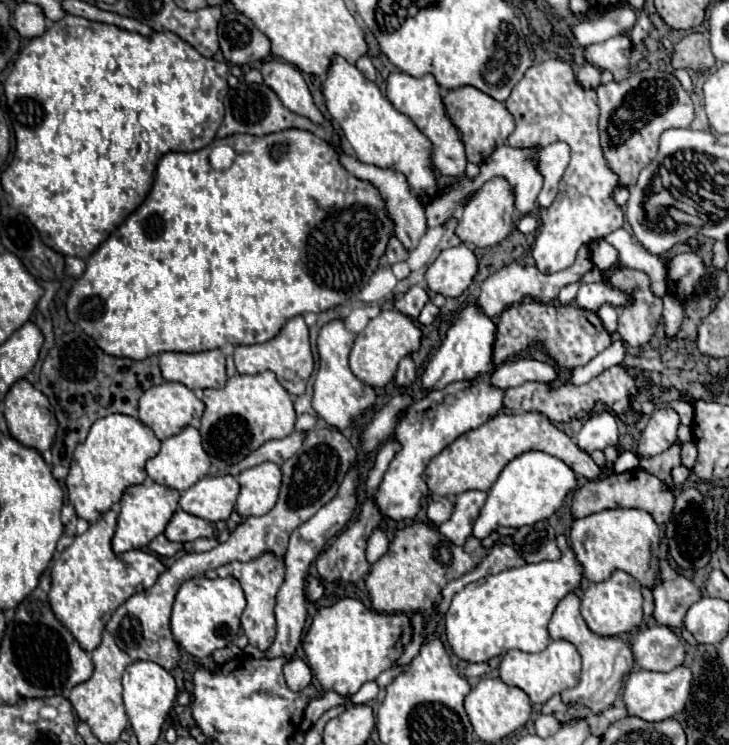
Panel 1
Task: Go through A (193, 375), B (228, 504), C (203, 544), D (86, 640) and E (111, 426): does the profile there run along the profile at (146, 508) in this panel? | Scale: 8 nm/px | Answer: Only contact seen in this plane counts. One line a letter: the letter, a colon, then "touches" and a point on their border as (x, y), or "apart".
A: apart
B: touches (179, 500)
C: apart
D: touches (113, 536)
E: touches (130, 487)

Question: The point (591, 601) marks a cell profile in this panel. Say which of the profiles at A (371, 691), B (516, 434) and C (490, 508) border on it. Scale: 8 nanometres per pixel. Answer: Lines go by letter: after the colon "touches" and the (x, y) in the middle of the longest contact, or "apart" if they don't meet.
A: apart
B: apart
C: apart

